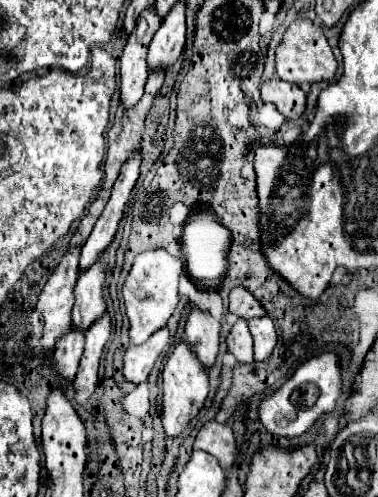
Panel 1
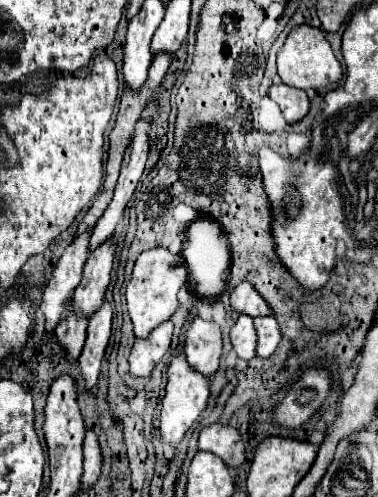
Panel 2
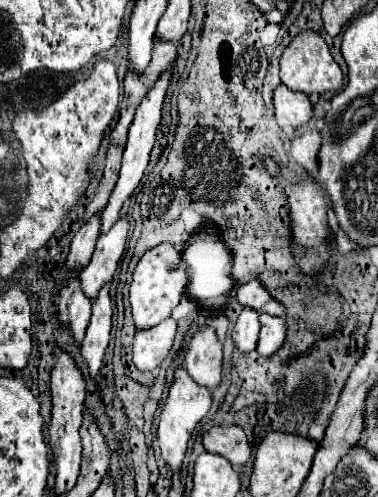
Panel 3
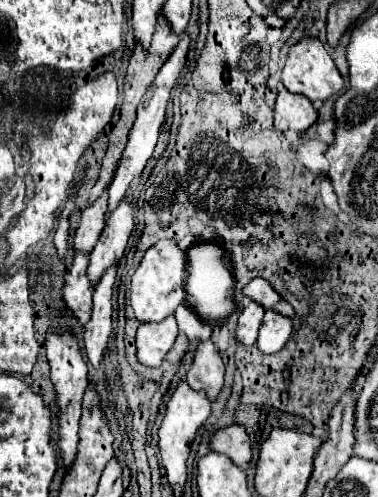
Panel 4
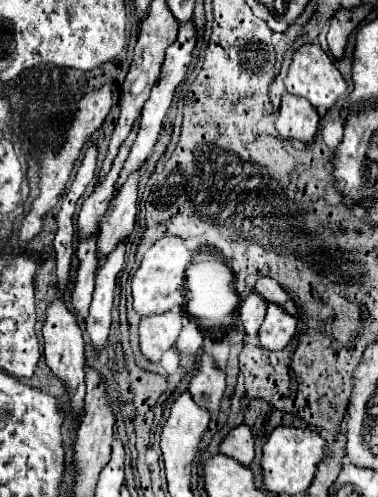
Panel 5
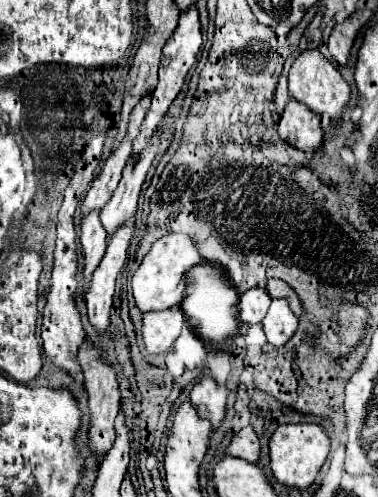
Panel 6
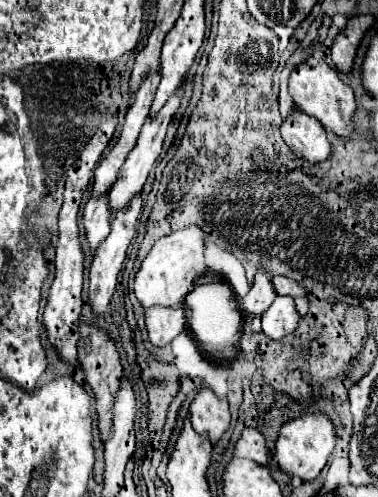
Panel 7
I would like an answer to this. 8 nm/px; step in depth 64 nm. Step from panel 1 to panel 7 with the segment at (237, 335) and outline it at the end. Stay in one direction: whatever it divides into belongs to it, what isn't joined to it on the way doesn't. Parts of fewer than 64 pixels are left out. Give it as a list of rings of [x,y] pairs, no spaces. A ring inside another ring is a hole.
[[[260,268],[260,272],[256,274],[256,280],[254,280],[254,286],[248,290],[246,296],[240,298],[240,308],[246,316],[260,318],[264,308],[268,308],[274,302],[276,292],[272,292],[270,280],[272,278],[264,272],[264,268]]]

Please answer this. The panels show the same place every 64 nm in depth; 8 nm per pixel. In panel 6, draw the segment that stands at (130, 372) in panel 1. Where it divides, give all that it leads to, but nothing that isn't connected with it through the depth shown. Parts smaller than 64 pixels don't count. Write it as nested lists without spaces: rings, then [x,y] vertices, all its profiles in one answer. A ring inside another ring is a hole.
[[[180,310],[148,312],[142,318],[144,350],[148,354],[164,354],[180,336],[184,326],[184,314]]]

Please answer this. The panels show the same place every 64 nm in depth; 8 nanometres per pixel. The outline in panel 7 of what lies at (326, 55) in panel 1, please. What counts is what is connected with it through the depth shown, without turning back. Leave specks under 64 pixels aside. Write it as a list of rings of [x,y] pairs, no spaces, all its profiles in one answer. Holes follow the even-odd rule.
[[[310,56],[308,60],[300,62],[292,74],[290,74],[290,96],[294,98],[294,104],[302,110],[308,112],[310,116],[316,116],[322,120],[324,128],[328,128],[332,134],[348,140],[352,134],[352,114],[356,110],[356,100],[352,88],[340,80],[338,72],[328,66],[324,60],[318,60]]]

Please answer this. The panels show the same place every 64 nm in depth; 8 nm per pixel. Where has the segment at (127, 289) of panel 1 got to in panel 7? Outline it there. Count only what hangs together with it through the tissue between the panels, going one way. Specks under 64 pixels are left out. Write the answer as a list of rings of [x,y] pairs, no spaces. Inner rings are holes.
[[[186,226],[178,232],[172,232],[152,246],[148,256],[144,258],[140,270],[134,278],[134,294],[144,308],[150,306],[180,306],[186,294],[192,290],[196,278],[206,274],[206,266],[202,264],[204,252],[204,234],[198,226]]]

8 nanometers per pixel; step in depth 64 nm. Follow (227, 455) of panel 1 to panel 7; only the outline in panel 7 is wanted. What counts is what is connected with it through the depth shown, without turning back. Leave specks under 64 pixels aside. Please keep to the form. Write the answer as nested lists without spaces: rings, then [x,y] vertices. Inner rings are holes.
[[[244,428],[242,430],[242,436],[234,444],[234,452],[232,454],[248,458],[248,460],[254,460],[256,464],[266,464],[268,462],[264,436],[256,428]]]

